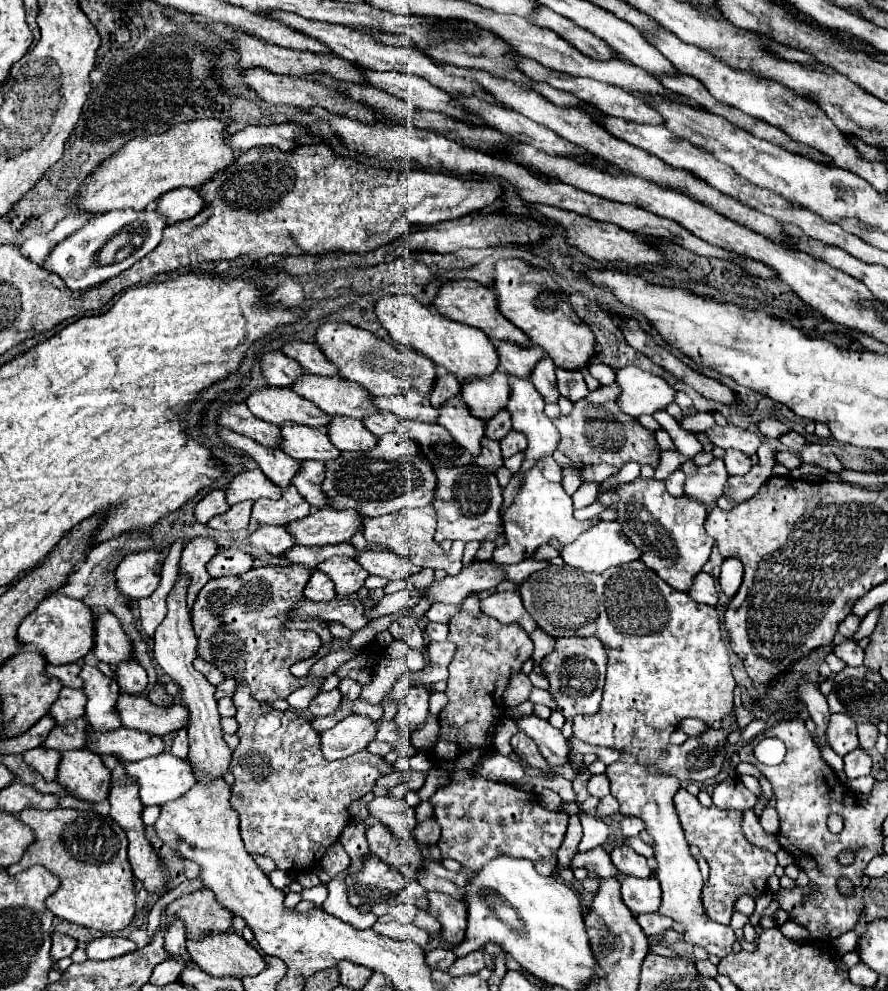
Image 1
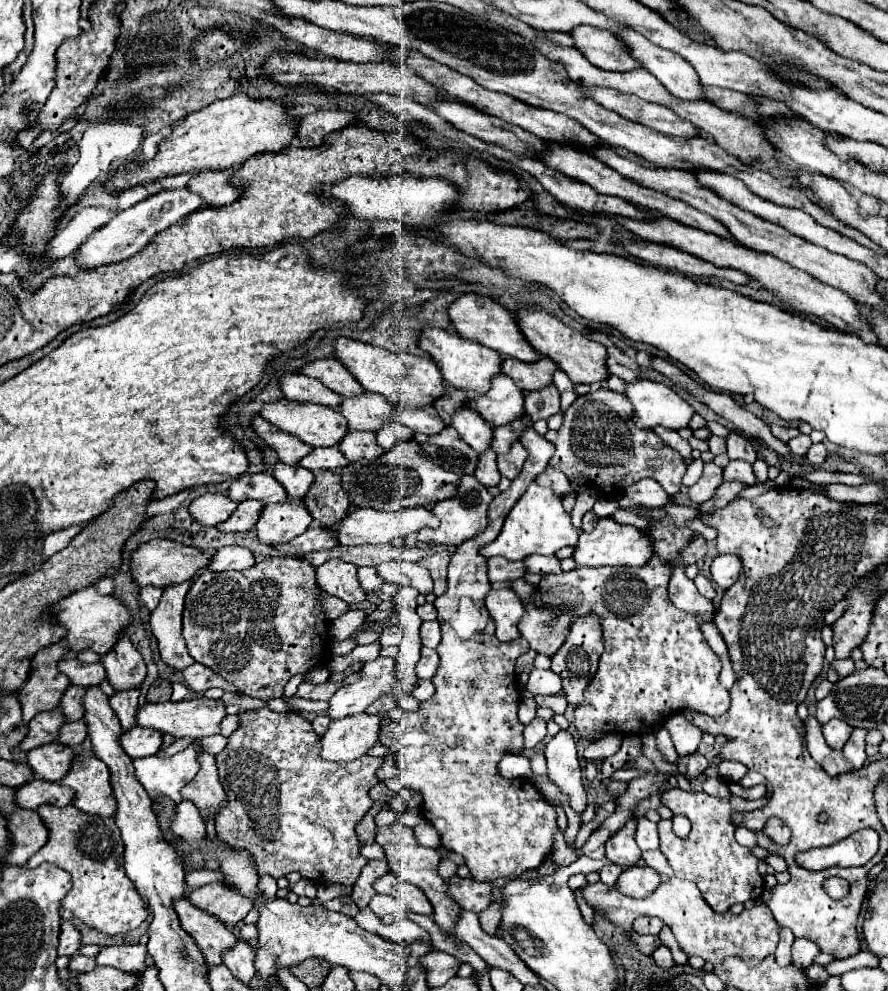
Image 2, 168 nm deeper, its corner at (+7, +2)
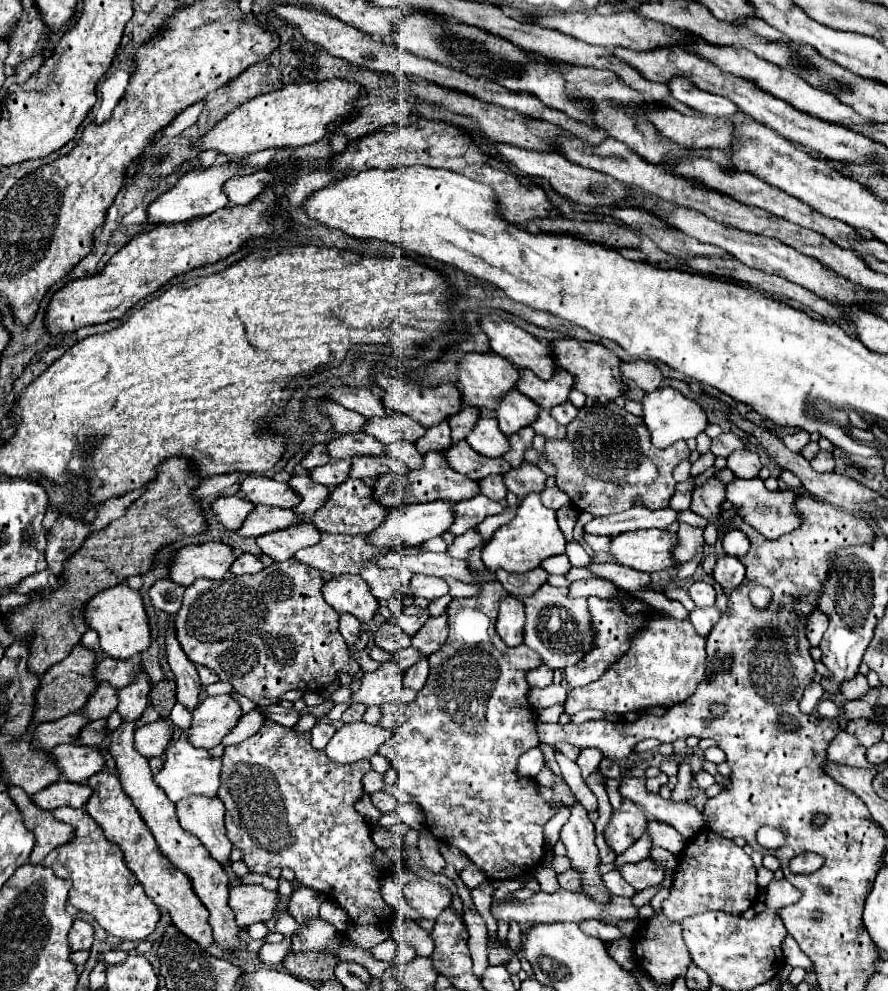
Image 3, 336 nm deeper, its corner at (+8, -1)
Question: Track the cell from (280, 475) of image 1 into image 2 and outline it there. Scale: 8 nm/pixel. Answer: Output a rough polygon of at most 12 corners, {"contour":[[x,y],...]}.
{"contour":[[275,464],[273,476],[291,500],[303,500],[315,476],[301,466]]}

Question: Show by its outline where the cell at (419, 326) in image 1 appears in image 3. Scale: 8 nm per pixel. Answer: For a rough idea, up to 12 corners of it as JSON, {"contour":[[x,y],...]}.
{"contour":[[462,353],[462,401],[494,409],[516,367],[494,353]]}

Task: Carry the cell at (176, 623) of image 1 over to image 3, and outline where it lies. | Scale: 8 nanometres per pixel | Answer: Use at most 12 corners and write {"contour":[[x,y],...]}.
{"contour":[[188,795],[176,803],[180,825],[226,865],[220,797]]}

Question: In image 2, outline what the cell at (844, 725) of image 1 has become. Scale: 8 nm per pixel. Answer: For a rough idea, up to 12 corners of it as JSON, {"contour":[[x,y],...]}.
{"contour":[[847,722],[823,724],[827,746],[843,750],[853,728]]}

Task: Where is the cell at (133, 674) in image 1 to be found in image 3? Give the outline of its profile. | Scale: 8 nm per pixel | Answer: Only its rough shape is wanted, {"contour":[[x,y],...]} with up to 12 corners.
{"contour":[[134,721],[110,733],[124,793],[160,853],[190,877],[214,943],[238,947],[228,875],[154,783]]}

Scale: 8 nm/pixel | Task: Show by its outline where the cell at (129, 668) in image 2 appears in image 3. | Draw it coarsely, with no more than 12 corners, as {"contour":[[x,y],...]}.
{"contour":[[138,671],[118,689],[116,711],[136,721],[146,709],[148,675]]}

